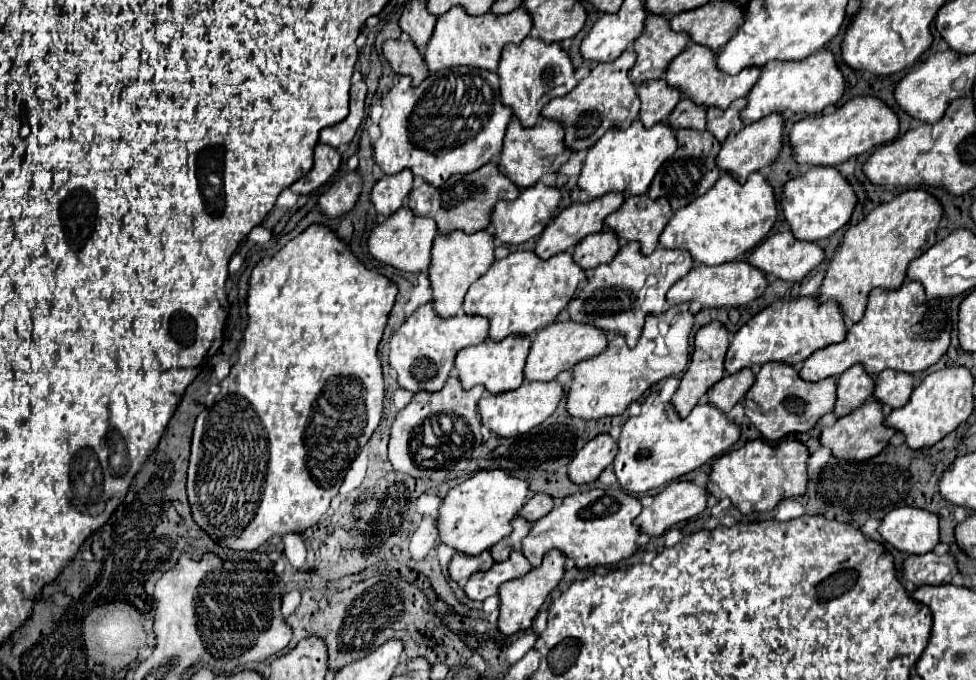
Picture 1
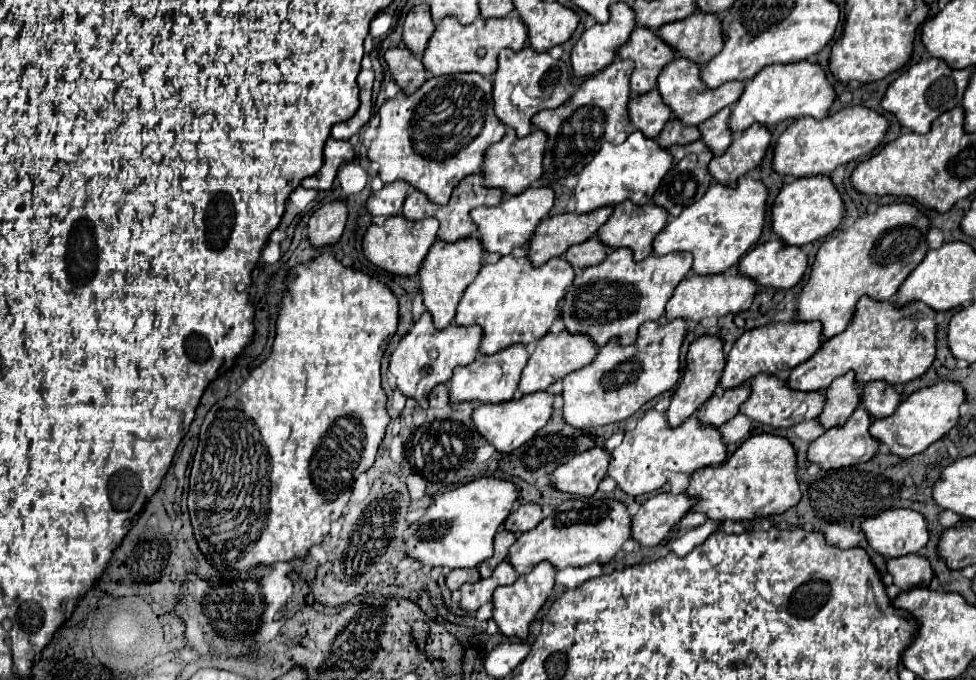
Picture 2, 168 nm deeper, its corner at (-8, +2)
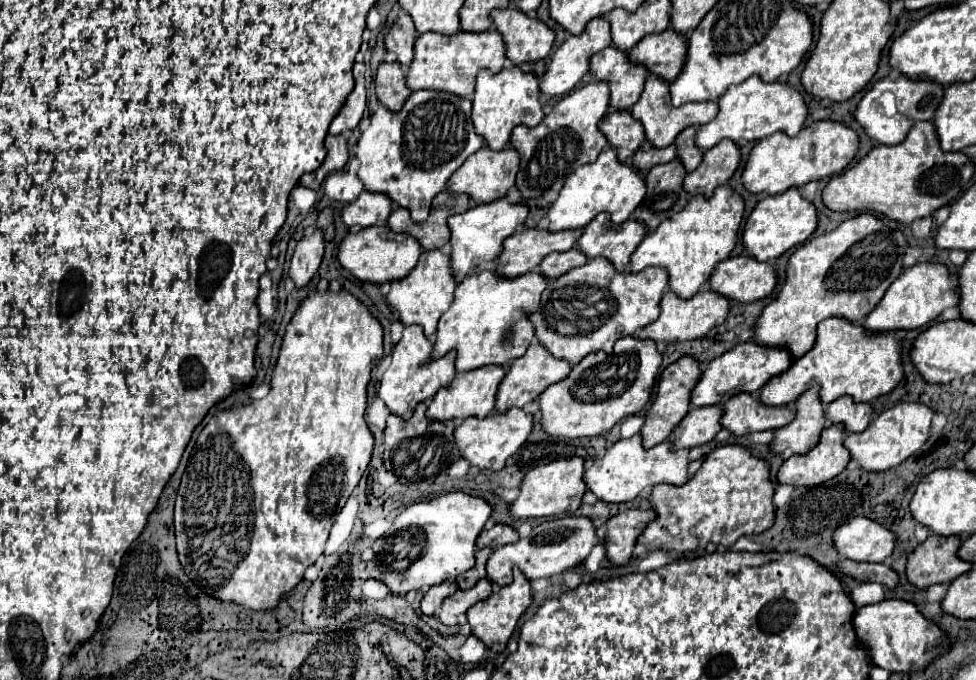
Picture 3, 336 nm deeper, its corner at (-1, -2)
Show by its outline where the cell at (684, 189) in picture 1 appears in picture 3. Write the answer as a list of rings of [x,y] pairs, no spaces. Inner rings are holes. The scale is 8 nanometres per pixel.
[[[677,158],[663,164],[653,166],[645,178],[647,182],[647,196],[635,208],[633,218],[643,222],[649,232],[659,226],[659,222],[671,218],[689,202],[689,194],[681,188],[687,170],[683,170],[683,162]]]

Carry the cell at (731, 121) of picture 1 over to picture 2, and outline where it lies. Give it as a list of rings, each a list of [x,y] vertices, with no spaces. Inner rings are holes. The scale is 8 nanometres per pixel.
[[[730,108],[720,110],[718,114],[714,114],[712,118],[708,118],[706,122],[702,122],[698,126],[698,130],[702,134],[700,140],[706,144],[706,148],[714,156],[722,156],[734,136],[734,134],[730,134],[730,130],[726,130],[726,114],[730,114]]]

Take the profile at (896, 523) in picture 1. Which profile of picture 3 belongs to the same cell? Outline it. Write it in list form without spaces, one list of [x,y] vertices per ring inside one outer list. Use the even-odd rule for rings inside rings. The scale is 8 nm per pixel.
[[[857,516],[835,532],[835,548],[841,556],[857,562],[883,562],[895,550],[897,536],[883,524]]]

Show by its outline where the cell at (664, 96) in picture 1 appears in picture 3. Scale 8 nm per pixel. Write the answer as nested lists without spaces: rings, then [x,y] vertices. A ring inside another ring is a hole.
[[[611,110],[603,116],[599,128],[607,136],[609,144],[617,148],[621,162],[627,162],[645,140],[643,126],[631,118],[631,110]]]

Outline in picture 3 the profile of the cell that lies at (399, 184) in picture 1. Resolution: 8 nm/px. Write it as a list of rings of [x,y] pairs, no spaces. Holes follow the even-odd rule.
[[[363,190],[353,204],[345,206],[343,222],[349,228],[377,226],[387,224],[389,214],[391,214],[391,198],[387,198],[387,194],[371,194],[369,190]]]

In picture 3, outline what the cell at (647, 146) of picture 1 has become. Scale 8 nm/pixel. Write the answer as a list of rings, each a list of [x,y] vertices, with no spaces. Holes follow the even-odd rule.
[[[613,146],[605,148],[595,162],[581,166],[575,170],[567,182],[563,184],[559,198],[551,204],[547,212],[549,230],[567,230],[567,228],[583,228],[591,222],[599,212],[609,212],[615,224],[623,224],[631,218],[635,206],[643,200],[643,174],[635,174],[631,164],[619,162],[617,150]]]

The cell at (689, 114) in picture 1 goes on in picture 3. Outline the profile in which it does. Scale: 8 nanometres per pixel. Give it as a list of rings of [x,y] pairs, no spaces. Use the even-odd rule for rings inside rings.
[[[643,142],[641,148],[635,152],[633,156],[633,164],[635,168],[639,168],[641,172],[651,170],[655,164],[663,164],[663,162],[671,162],[675,158],[675,144],[667,146],[667,148],[659,148],[655,150],[655,146],[651,146],[651,142]]]

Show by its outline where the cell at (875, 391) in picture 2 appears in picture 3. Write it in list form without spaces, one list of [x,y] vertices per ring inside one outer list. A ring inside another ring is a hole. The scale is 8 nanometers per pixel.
[[[843,396],[831,402],[829,406],[825,406],[825,412],[827,412],[827,420],[831,420],[833,424],[843,422],[849,432],[863,432],[875,414],[871,404],[853,402],[851,396]]]

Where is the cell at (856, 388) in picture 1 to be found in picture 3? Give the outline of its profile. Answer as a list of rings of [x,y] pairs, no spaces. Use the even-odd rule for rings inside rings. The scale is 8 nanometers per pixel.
[[[811,388],[797,398],[797,416],[791,424],[777,430],[771,450],[783,456],[805,454],[819,444],[825,428],[825,410],[819,402],[819,388]]]

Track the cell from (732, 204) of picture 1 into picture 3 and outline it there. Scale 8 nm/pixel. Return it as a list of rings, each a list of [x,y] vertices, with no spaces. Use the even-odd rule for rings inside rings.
[[[719,186],[713,196],[693,196],[689,204],[659,224],[659,228],[645,236],[631,256],[631,272],[647,266],[665,266],[669,270],[669,288],[681,298],[691,298],[711,278],[715,266],[733,252],[745,214],[743,198],[729,186]]]

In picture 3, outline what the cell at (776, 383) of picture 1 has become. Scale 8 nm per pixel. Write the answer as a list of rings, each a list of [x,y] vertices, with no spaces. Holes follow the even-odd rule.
[[[739,392],[723,404],[723,428],[731,430],[735,436],[745,436],[749,432],[777,430],[787,426],[795,418],[795,410],[789,406],[765,406],[757,396]]]

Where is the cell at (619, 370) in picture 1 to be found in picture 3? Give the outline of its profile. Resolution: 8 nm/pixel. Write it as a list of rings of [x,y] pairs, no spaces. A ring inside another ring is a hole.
[[[635,336],[617,340],[611,354],[595,352],[585,356],[573,366],[565,380],[551,384],[539,396],[543,430],[547,430],[551,436],[563,438],[599,436],[609,432],[627,414],[637,414],[651,402],[661,362],[663,354],[657,350],[657,344]]]

